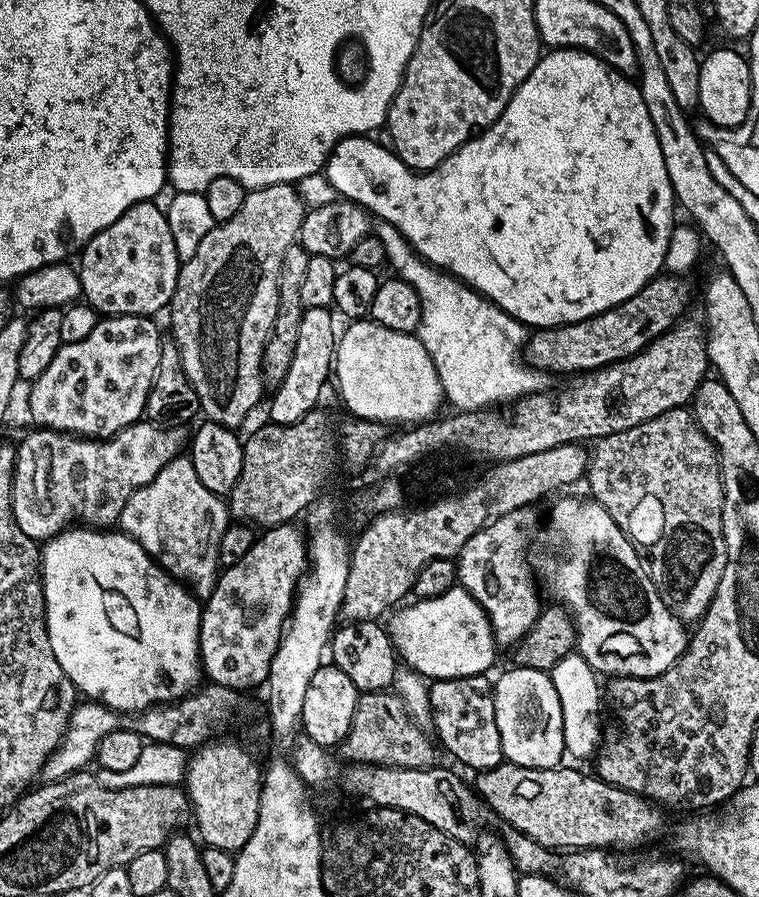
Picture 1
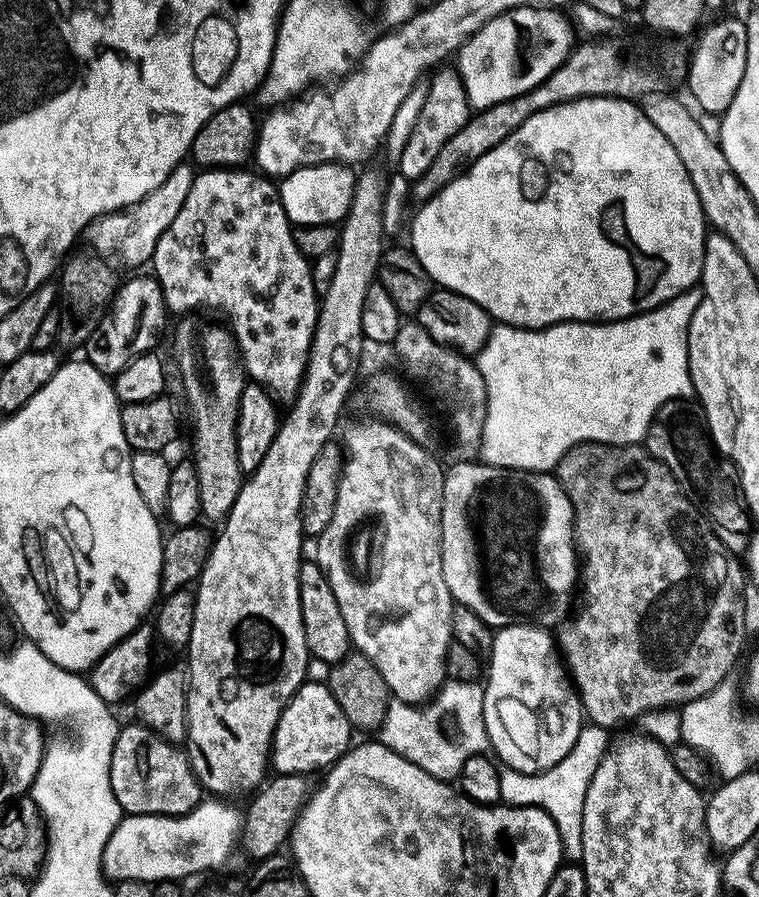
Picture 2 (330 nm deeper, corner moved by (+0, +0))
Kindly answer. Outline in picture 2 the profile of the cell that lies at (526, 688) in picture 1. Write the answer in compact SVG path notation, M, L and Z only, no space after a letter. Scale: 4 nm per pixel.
M509 624L507 628L501 628L492 637L492 651L490 653L490 661L492 665L487 665L486 676L488 672L488 684L483 685L484 690L484 725L486 726L486 734L491 751L500 755L499 763L501 765L513 768L519 772L544 772L550 766L554 766L558 762L562 762L562 758L566 758L566 754L570 754L570 750L574 746L574 742L578 738L582 727L582 705L580 703L580 693L576 691L569 673L566 671L566 665L562 659L561 653L558 651L557 641L554 639L547 627L537 626L534 624Z

